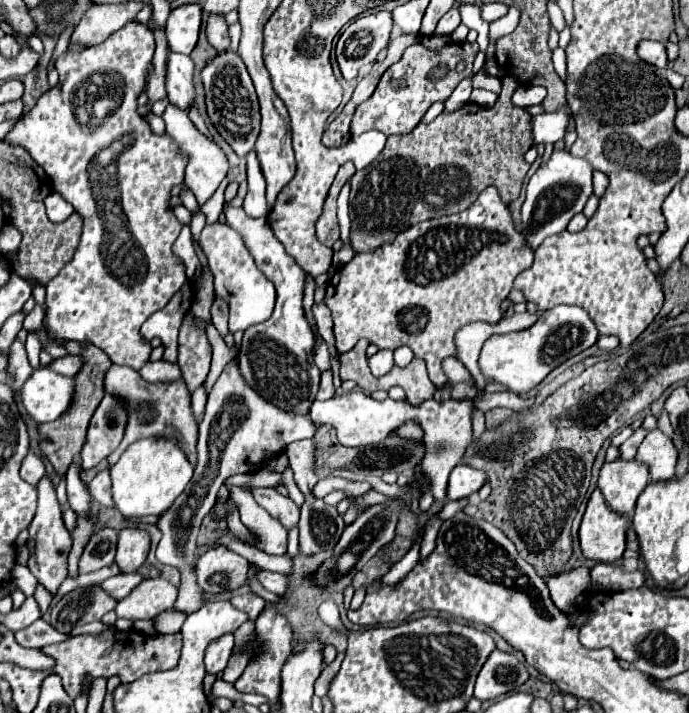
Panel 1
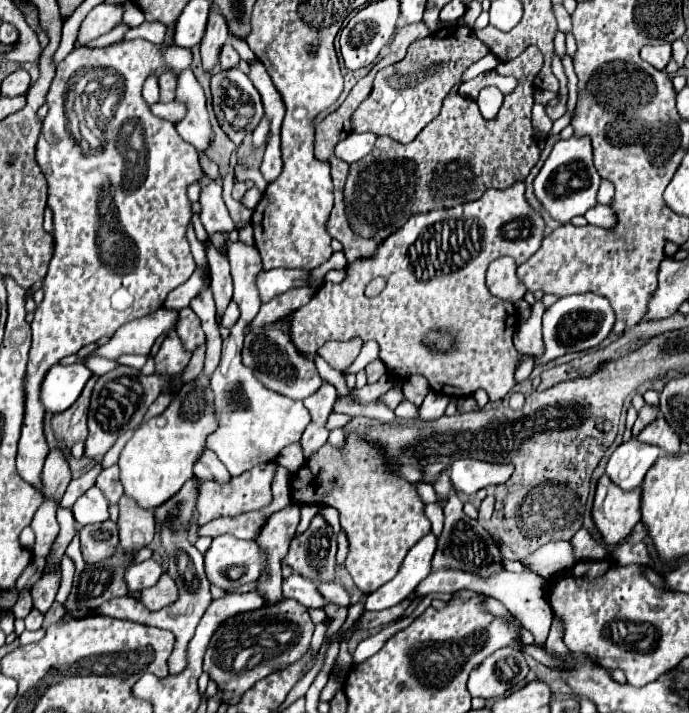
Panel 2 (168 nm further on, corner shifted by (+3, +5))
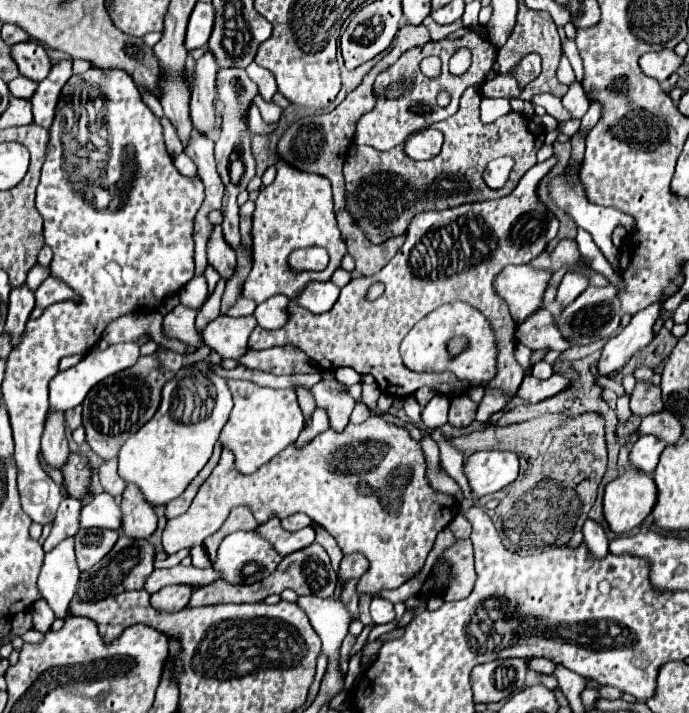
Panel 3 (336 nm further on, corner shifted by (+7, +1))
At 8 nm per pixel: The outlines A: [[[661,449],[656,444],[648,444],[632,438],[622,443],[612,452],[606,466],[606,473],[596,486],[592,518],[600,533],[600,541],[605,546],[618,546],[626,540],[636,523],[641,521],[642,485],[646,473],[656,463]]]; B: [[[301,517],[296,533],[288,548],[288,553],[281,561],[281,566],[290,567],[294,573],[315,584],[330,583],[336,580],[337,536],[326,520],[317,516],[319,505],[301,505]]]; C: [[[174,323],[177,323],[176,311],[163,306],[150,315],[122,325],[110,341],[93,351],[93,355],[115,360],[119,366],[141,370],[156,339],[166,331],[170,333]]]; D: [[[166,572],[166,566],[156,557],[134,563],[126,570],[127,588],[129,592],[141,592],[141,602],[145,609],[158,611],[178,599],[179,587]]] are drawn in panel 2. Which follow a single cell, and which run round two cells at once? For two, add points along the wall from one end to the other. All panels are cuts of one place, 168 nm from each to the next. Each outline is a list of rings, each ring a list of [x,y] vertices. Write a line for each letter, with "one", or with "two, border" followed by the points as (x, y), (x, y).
A: two, border (605, 474), (625, 490), (639, 487)
B: two, border (316, 516), (311, 520), (305, 531), (295, 536)
C: two, border (146, 356), (144, 354), (122, 353), (115, 360)
D: two, border (165, 572), (154, 584), (141, 592)

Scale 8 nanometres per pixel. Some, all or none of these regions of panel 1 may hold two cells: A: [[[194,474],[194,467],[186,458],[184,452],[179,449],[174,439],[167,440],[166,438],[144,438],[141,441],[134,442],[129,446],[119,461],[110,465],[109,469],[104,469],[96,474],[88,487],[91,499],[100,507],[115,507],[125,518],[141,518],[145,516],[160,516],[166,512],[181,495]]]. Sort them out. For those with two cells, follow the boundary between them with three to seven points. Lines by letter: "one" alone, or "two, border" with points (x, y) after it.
A: two, border (109, 469), (111, 480), (110, 493), (114, 506)

